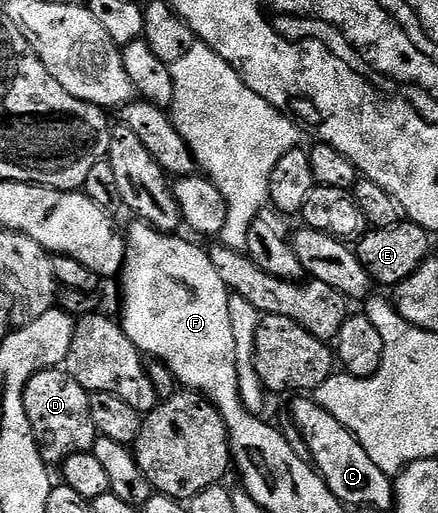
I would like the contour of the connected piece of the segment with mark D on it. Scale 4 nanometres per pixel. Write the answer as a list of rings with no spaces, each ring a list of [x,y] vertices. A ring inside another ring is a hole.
[[[64,368],[40,370],[24,389],[26,416],[32,425],[36,443],[45,463],[62,464],[75,454],[87,454],[98,437],[90,416],[90,394]]]

